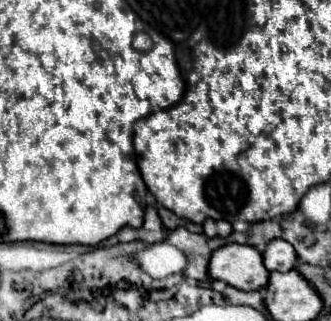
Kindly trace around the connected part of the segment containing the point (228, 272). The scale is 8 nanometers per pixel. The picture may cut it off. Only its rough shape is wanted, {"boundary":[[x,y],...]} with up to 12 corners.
{"boundary":[[222,245],[210,279],[242,291],[268,283],[262,255],[250,245]]}

